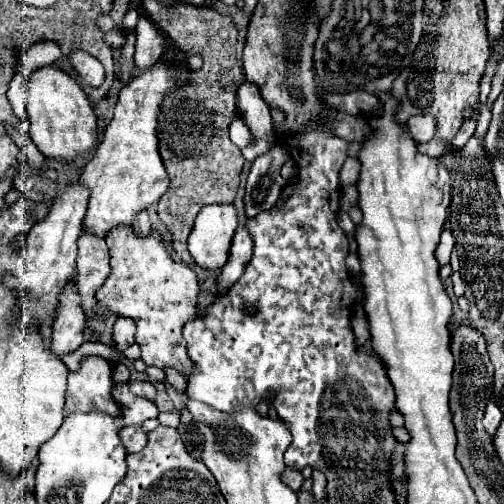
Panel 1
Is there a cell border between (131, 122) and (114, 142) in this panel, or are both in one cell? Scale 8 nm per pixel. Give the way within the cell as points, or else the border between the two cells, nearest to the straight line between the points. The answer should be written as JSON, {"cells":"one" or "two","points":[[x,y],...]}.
{"cells":"one","points":[[123,131]]}

